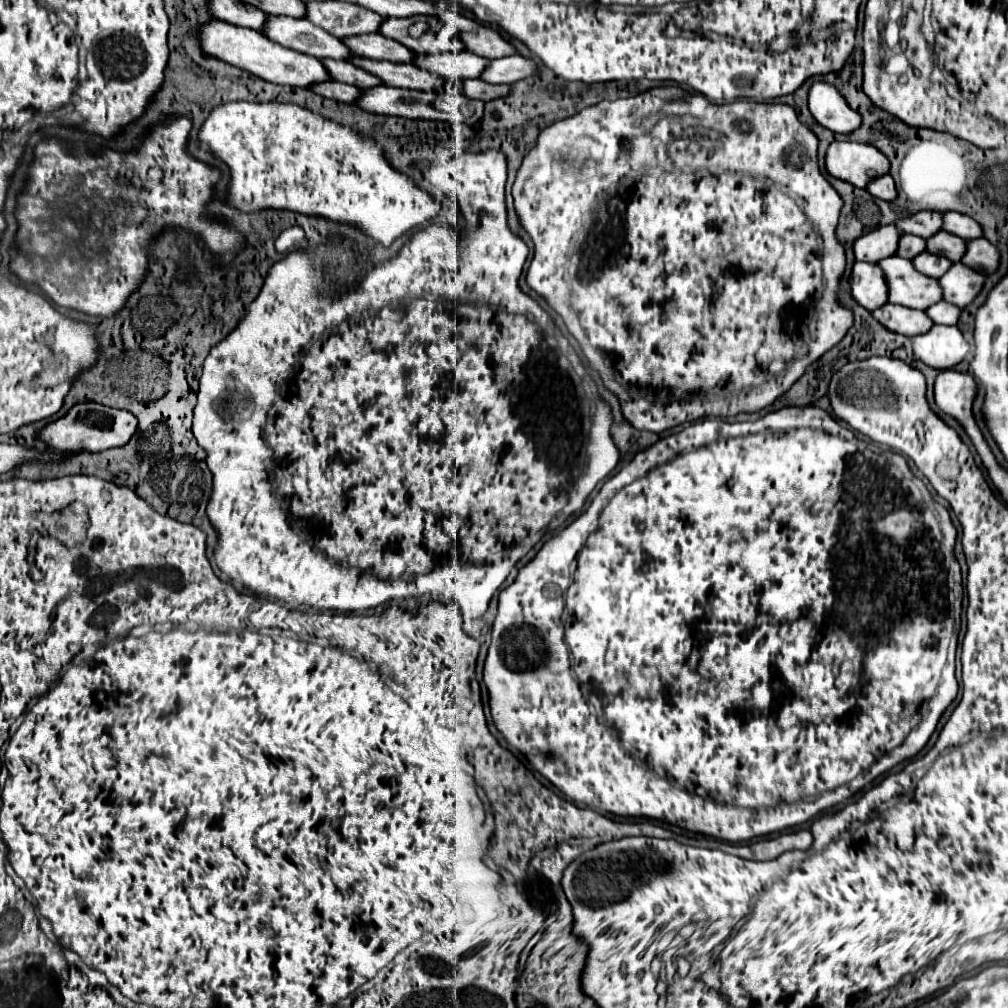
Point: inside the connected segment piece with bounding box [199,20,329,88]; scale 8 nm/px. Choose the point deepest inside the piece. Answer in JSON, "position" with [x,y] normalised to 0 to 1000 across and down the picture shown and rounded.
{"position":[245,49]}

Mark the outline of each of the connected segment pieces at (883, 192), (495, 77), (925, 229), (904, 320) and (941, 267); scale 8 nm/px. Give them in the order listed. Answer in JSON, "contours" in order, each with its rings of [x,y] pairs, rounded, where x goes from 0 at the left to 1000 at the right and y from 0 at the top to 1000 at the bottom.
{"contours":[[[[876,173],[876,175],[870,175],[866,177],[862,183],[860,183],[860,190],[868,196],[874,196],[874,198],[888,198],[890,196],[890,188],[888,188],[888,181],[882,173]]],[[[509,54],[509,56],[487,60],[483,63],[483,69],[479,69],[479,73],[475,77],[485,83],[509,83],[527,73],[531,73],[529,62],[521,60],[515,54]]],[[[914,208],[910,212],[896,214],[896,216],[888,218],[888,224],[896,232],[908,232],[908,234],[914,234],[914,236],[922,236],[928,230],[932,230],[934,214],[932,214],[932,210]]],[[[878,302],[870,308],[866,308],[864,312],[880,327],[890,329],[890,331],[898,331],[898,333],[916,331],[926,321],[916,308],[898,306],[898,304],[892,304],[892,302]]],[[[920,250],[912,252],[912,254],[910,254],[908,258],[904,258],[904,260],[906,260],[908,268],[912,268],[914,272],[920,272],[920,274],[924,274],[924,276],[936,274],[936,272],[941,268],[941,264],[943,264],[943,260],[941,260],[939,256],[928,254],[928,252],[920,252]]]]}

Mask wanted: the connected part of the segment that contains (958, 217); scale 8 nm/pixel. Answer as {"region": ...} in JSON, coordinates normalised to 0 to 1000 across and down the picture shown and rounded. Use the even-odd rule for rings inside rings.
{"region":[[[936,210],[934,214],[936,214],[936,228],[941,232],[947,232],[947,234],[957,236],[957,238],[975,234],[973,224],[965,216],[955,214],[953,210]]]}

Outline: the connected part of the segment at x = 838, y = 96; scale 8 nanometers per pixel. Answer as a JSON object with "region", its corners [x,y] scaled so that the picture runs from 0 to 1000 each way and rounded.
{"region":[[[809,79],[803,87],[803,109],[814,125],[830,133],[842,133],[854,123],[854,115],[840,103],[836,93],[816,79]]]}

